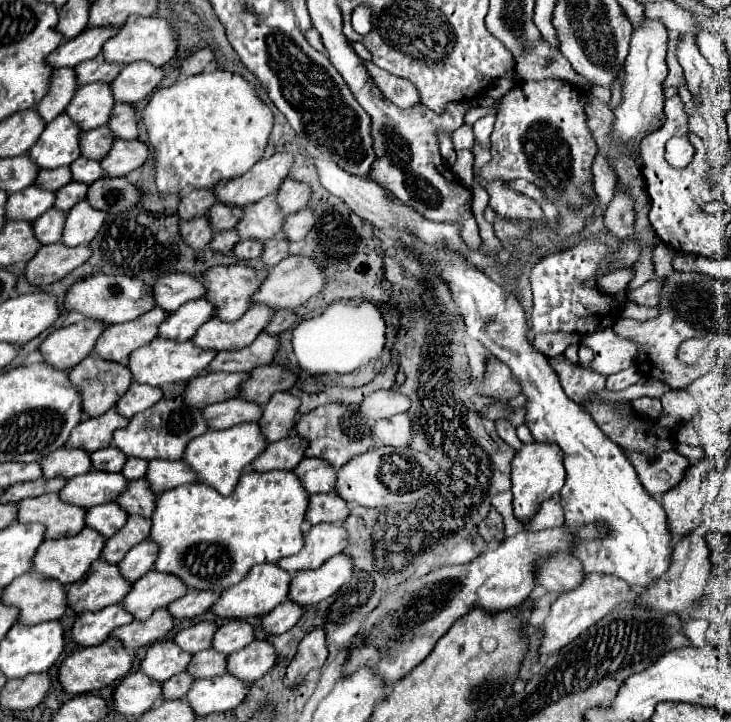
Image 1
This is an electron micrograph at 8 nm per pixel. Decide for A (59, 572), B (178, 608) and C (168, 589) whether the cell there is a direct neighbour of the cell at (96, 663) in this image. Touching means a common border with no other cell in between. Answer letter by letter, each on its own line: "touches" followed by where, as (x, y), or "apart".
A: apart
B: apart
C: apart

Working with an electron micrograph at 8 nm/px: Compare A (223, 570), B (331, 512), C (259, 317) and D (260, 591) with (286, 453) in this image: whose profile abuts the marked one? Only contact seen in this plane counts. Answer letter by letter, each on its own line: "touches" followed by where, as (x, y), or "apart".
A: touches (271, 470)
B: apart
C: apart
D: apart

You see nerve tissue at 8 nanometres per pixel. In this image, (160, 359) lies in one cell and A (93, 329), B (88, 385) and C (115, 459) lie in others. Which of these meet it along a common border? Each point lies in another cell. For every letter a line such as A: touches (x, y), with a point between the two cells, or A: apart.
A: apart
B: touches (130, 372)
C: apart

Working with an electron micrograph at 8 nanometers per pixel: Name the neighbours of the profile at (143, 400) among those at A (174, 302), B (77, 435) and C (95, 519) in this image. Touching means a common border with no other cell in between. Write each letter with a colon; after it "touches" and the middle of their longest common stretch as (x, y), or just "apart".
A: apart
B: touches (120, 413)
C: apart

